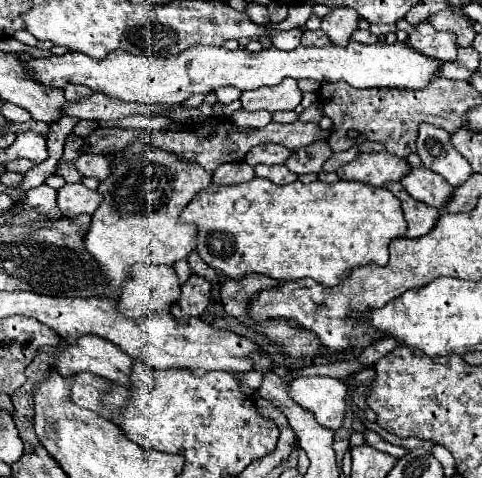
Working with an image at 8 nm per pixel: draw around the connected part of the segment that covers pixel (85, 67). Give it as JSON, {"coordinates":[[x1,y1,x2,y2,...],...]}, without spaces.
{"coordinates":[[350,42,346,48,326,46,310,48,298,46,290,52,268,48,260,52,248,50,226,50,220,46,190,46,186,52,176,56,134,56,126,50,114,50,102,60,94,60,86,54,68,52,64,56,38,58,26,62,28,70,38,82,62,88,62,84,74,82,84,84,92,90,104,92,126,102,144,102,144,104,182,104,192,94,208,94,220,86,236,86,240,90,252,90,260,86,274,86,282,78,290,76,294,80,312,78,318,82,338,82,344,80,354,88,400,88,400,90,422,90,434,80,442,68,440,60,422,56,414,48,408,48,404,42,376,42,376,44,358,44]]}

